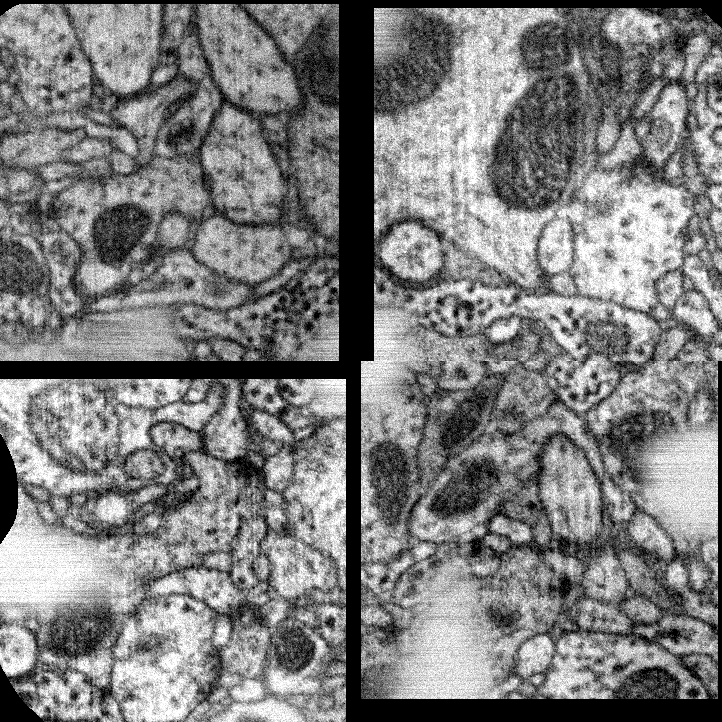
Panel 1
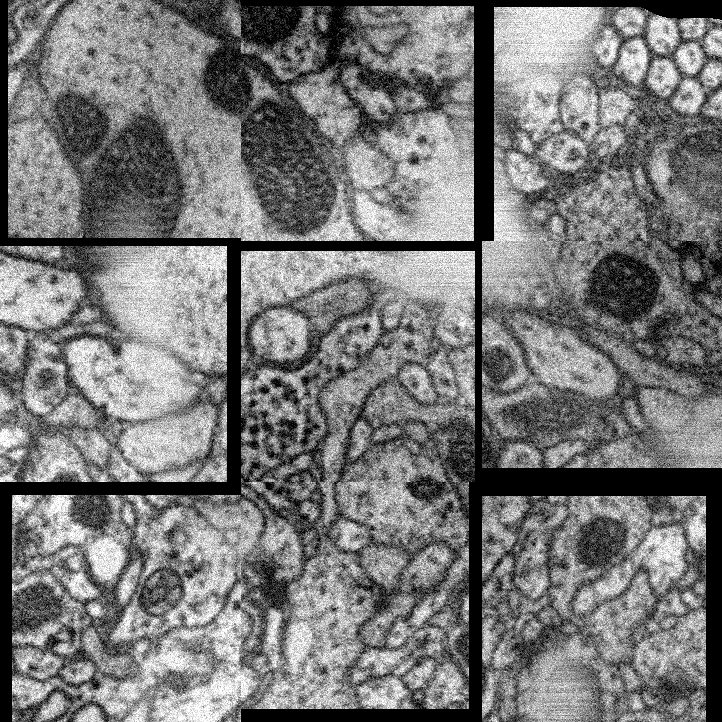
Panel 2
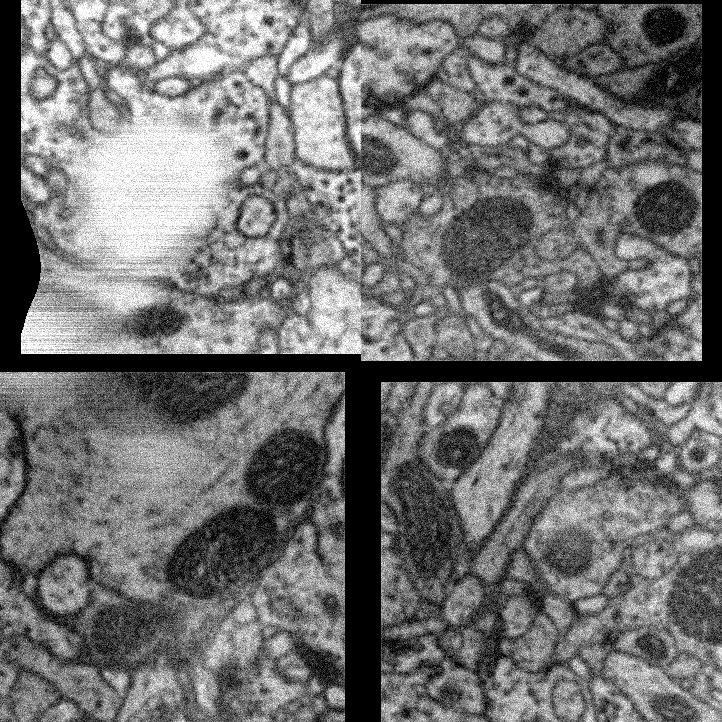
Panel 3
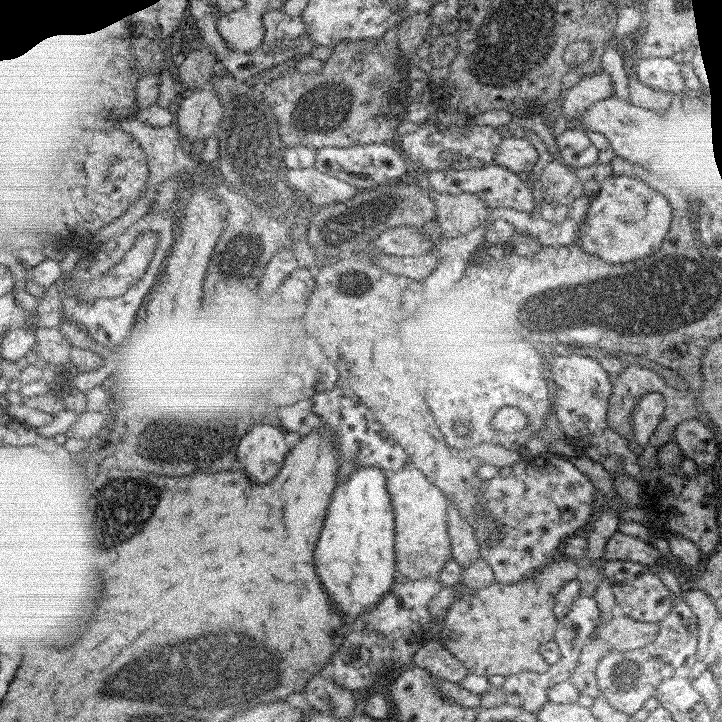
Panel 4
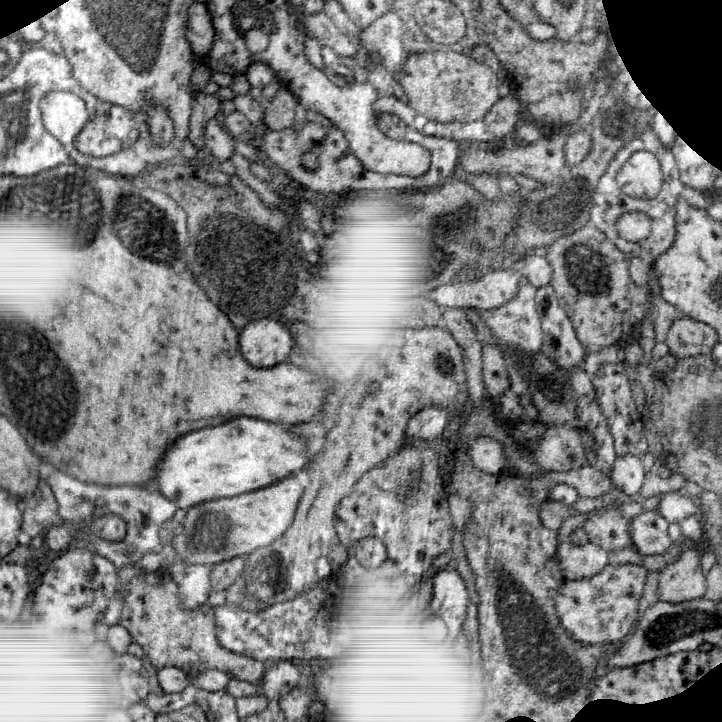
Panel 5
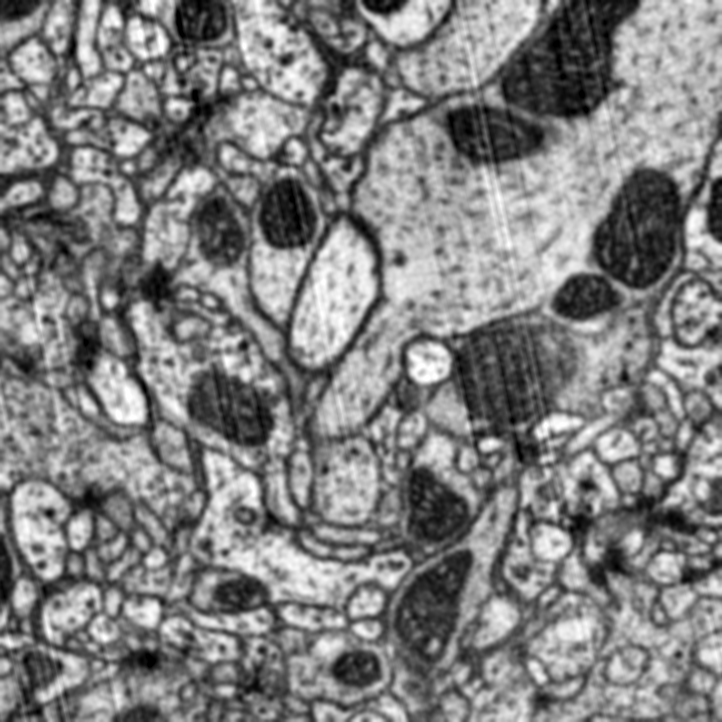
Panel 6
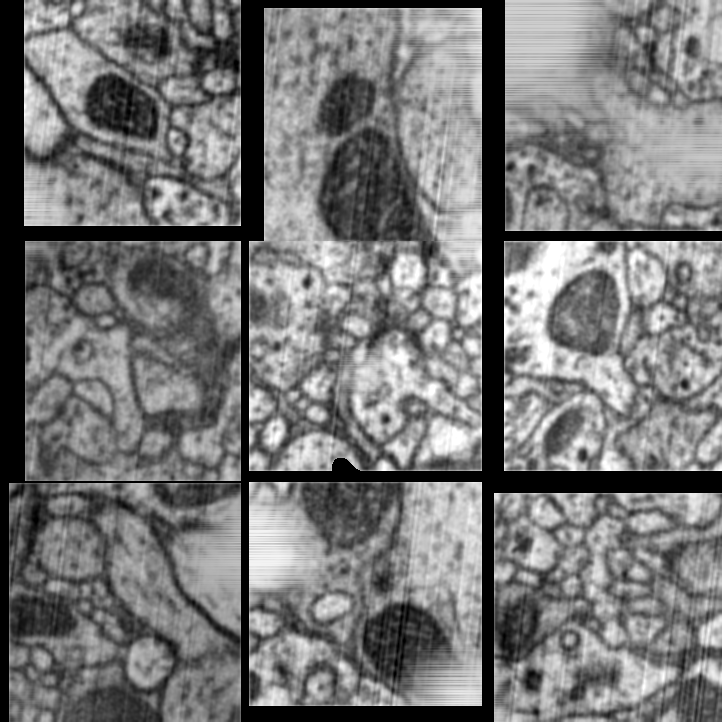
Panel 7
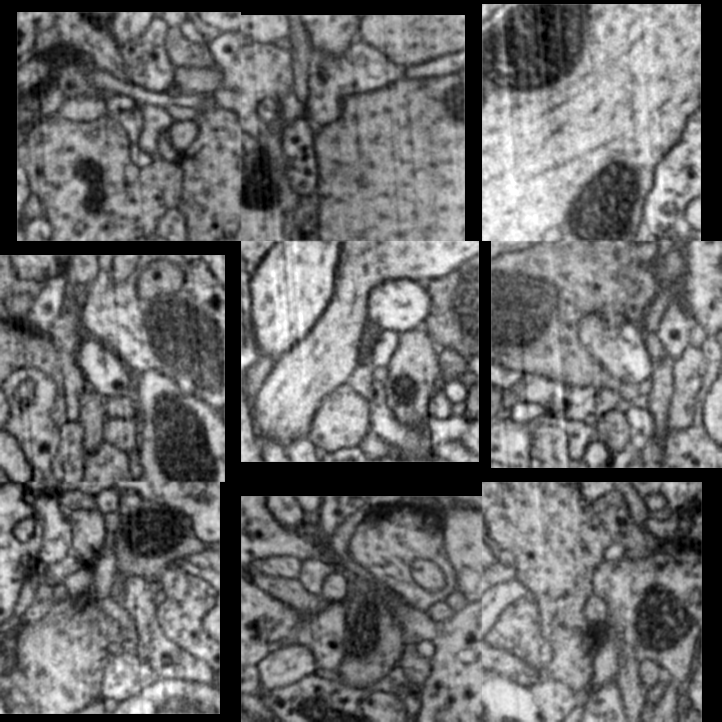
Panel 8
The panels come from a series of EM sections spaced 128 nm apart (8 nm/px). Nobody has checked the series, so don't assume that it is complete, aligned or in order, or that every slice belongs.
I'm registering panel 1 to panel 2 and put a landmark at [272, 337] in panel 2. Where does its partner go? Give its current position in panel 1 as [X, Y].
[412, 256]

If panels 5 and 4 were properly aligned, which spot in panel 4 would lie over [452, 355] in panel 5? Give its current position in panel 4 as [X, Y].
[343, 273]

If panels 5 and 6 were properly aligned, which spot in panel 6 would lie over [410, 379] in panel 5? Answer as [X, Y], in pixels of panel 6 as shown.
[330, 466]

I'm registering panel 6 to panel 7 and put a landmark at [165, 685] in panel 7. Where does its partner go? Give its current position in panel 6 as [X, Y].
[437, 342]

